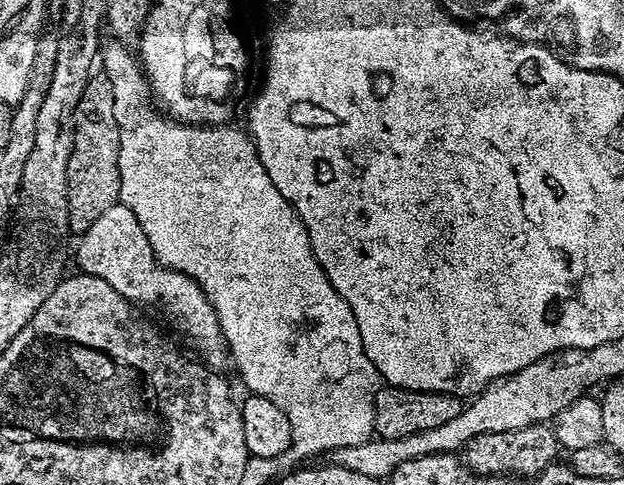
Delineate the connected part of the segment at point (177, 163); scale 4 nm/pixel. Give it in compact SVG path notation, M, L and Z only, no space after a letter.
M109 30L100 31L97 60L100 65L104 64L107 67L104 68L105 74L109 82L113 82L113 114L117 114L117 126L121 134L119 203L133 210L133 214L137 214L137 222L141 222L145 230L145 238L149 238L149 246L153 246L155 257L160 264L193 278L203 287L203 292L215 307L215 313L223 331L223 339L227 341L230 359L239 367L239 376L243 379L244 386L248 388L246 391L252 396L269 398L273 406L281 406L281 410L285 410L291 427L290 459L307 462L310 461L307 460L310 456L319 456L322 452L323 455L330 454L341 446L357 446L361 442L372 439L375 436L375 395L381 387L380 374L365 354L365 346L361 342L361 330L357 330L357 318L353 318L353 310L349 302L345 302L345 298L341 298L341 294L333 290L325 270L321 270L301 218L295 213L291 203L281 198L281 190L273 186L273 178L269 178L250 135L243 130L238 132L237 129L231 128L232 126L196 126L180 124L179 121L171 119L153 103L149 82L143 70L137 63L136 57L134 55L131 57L127 52L130 52L128 45L123 44L121 38L117 38Z

